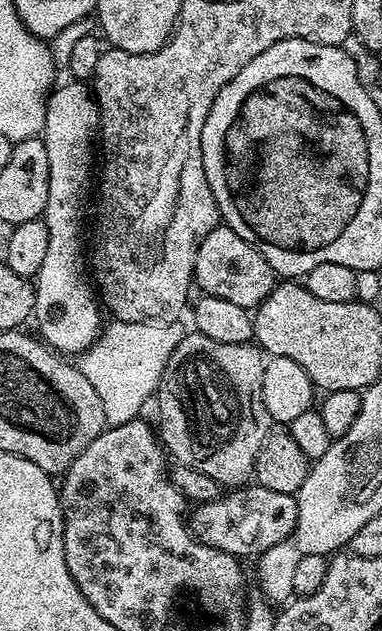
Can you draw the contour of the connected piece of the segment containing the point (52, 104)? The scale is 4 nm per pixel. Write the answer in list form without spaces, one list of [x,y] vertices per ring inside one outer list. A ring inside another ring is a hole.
[[[69,82],[70,84],[59,83],[57,87],[51,91],[50,99],[46,101],[46,117],[44,118],[44,130],[42,131],[40,139],[44,142],[44,146],[48,150],[48,202],[46,203],[46,211],[44,213],[44,219],[48,226],[48,251],[46,257],[44,257],[44,263],[41,264],[40,270],[36,279],[33,281],[34,285],[34,315],[32,317],[33,323],[38,323],[38,329],[36,329],[37,335],[41,337],[43,341],[49,347],[53,348],[55,352],[59,354],[81,354],[90,348],[94,344],[94,340],[97,339],[100,333],[100,329],[103,327],[104,319],[102,320],[103,313],[100,311],[100,301],[96,295],[96,289],[92,283],[91,277],[88,275],[88,256],[84,251],[82,252],[82,207],[86,204],[86,191],[91,191],[92,180],[90,184],[90,155],[95,155],[96,148],[90,145],[90,139],[97,137],[100,132],[100,121],[98,118],[98,102],[94,99],[94,93],[91,85],[86,82]]]

